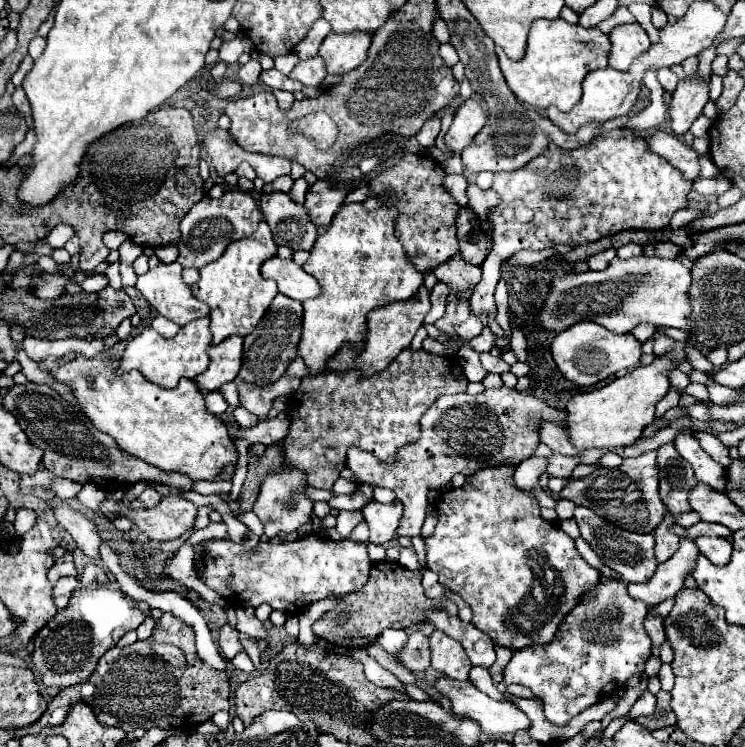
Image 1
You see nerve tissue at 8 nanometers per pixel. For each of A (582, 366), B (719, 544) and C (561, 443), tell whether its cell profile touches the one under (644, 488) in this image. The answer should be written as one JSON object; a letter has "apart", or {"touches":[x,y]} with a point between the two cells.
{"A":"apart","B":"apart","C":"apart"}

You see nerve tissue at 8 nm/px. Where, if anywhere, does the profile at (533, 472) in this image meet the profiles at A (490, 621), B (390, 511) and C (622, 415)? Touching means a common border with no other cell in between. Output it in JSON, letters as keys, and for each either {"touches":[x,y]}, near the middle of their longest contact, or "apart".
{"A":{"touches":[518,486]},"B":"apart","C":"apart"}

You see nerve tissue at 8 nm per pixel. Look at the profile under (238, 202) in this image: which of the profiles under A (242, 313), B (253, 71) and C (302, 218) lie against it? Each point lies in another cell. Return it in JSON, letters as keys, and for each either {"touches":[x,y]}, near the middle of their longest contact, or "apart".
{"A":{"touches":[232,242]},"B":"apart","C":{"touches":[260,211]}}

